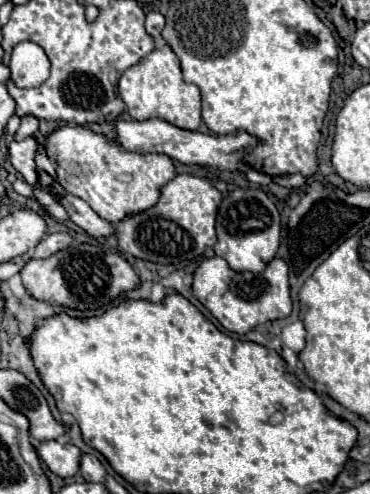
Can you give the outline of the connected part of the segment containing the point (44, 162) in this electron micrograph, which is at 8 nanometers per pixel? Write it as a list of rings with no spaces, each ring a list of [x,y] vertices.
[[[38,138],[36,164],[38,164],[42,170],[46,170],[48,174],[52,174],[52,176],[54,176],[54,172],[56,172],[56,164],[54,164],[54,160],[52,160],[52,158],[48,158],[48,156],[46,156],[46,152],[44,152],[44,148],[42,148],[42,138]]]

